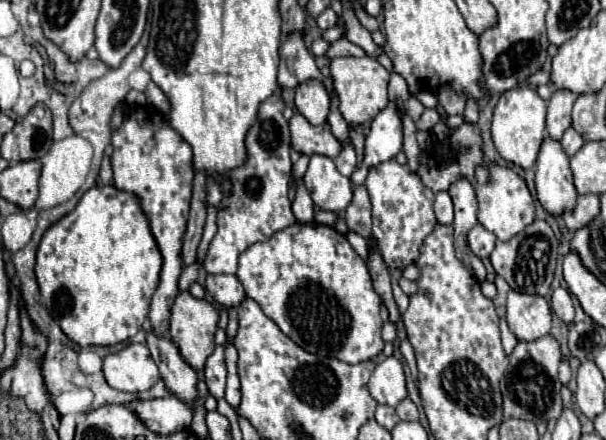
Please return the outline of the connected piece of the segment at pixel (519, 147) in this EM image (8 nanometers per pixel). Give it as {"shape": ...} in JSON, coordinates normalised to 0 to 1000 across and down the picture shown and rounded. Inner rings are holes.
{"shape":[[[850,198],[827,211],[814,257],[810,307],[814,307],[817,339],[833,366],[850,370],[863,384],[876,384],[883,375],[893,320],[899,311],[899,248],[903,234],[876,198]]]}

